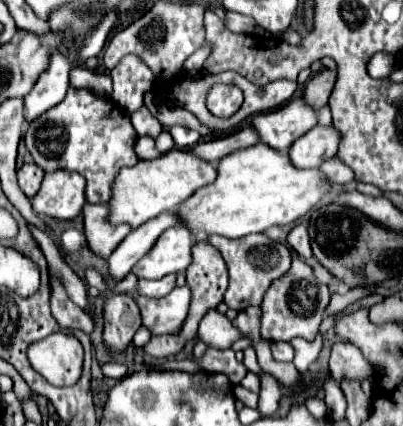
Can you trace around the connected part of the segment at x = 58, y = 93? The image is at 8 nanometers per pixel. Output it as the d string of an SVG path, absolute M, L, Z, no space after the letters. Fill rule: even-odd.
M53 51L53 55L49 57L49 67L45 69L45 73L39 75L29 97L25 97L27 99L27 113L25 113L27 121L33 121L33 117L45 113L45 109L51 109L53 105L63 101L69 89L71 69L73 69L71 61L61 51Z

